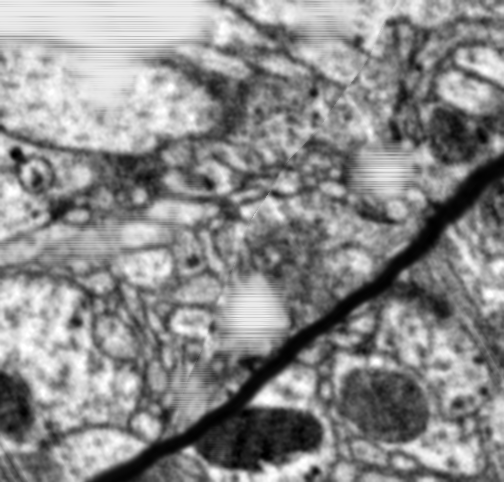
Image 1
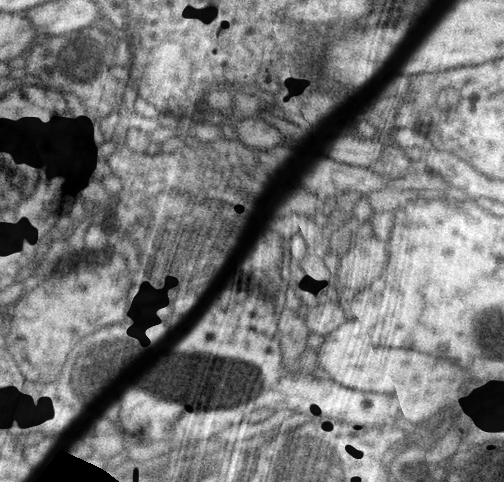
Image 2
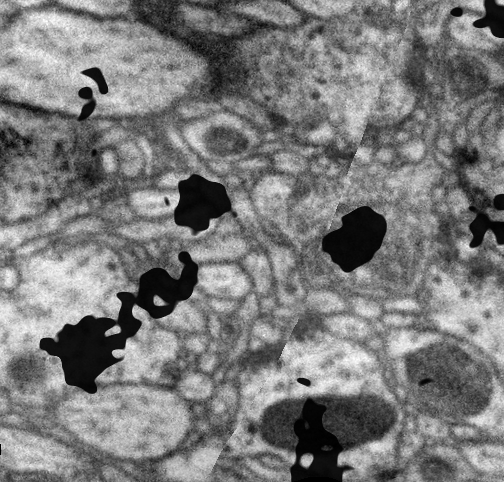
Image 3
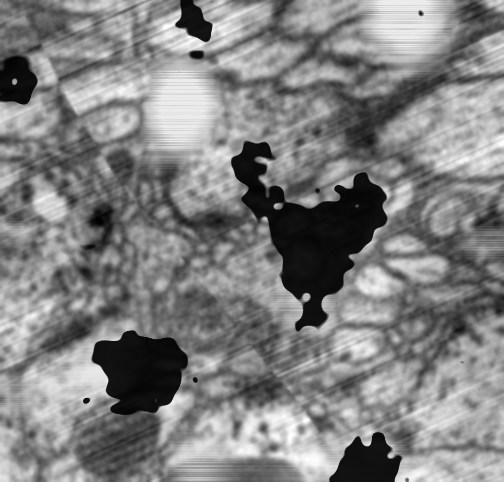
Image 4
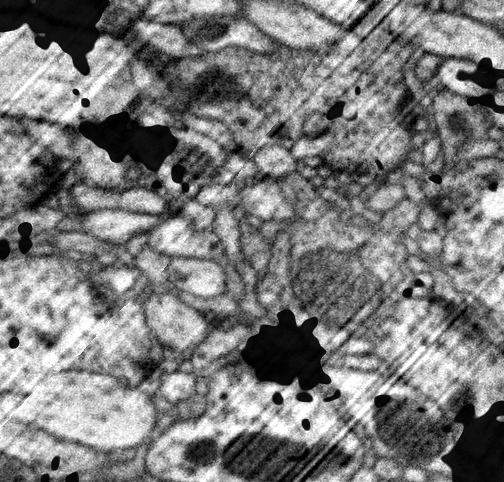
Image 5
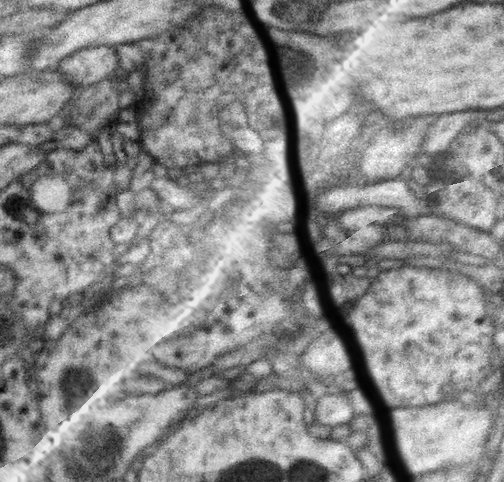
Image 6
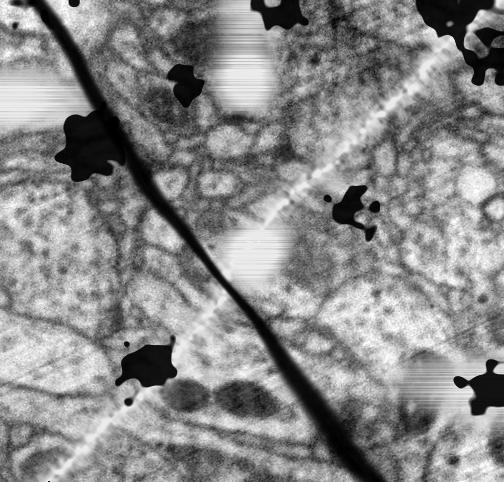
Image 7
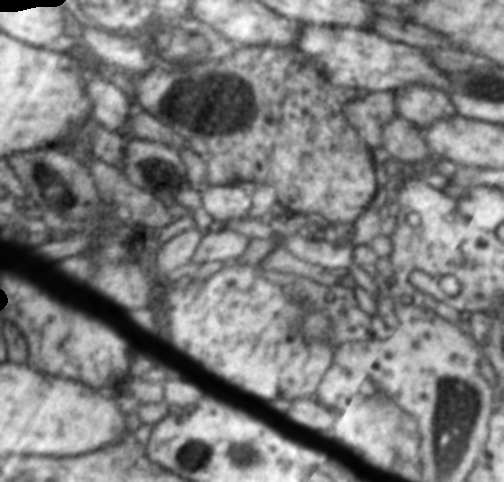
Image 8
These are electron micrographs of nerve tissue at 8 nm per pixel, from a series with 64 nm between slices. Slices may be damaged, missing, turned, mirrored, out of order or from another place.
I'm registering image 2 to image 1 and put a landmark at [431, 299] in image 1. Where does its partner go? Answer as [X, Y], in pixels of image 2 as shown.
[67, 263]

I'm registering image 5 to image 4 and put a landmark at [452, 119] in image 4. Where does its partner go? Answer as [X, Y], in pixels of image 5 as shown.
[109, 71]

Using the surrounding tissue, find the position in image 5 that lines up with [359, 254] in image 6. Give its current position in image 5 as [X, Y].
[94, 244]

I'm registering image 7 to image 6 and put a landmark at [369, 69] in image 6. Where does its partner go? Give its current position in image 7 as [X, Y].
[107, 24]

